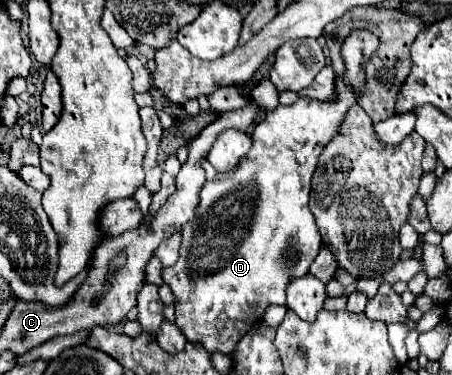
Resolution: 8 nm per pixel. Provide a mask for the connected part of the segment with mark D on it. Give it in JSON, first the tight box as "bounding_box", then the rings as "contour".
{"bounding_box":[163,30,379,354],"contour":[[[369,30],[351,32],[341,46],[345,74],[335,78],[335,100],[319,102],[301,98],[291,106],[279,104],[269,110],[265,120],[255,126],[251,134],[253,146],[239,160],[237,168],[227,174],[219,174],[219,178],[203,186],[197,214],[181,232],[181,256],[171,268],[163,268],[163,280],[171,286],[177,300],[175,324],[187,340],[201,342],[211,352],[231,354],[231,350],[235,350],[235,342],[239,342],[239,338],[243,338],[243,334],[261,320],[269,304],[285,304],[285,288],[289,280],[307,274],[321,248],[321,234],[307,206],[311,178],[323,146],[333,138],[335,130],[339,130],[347,110],[357,104],[357,98],[365,88],[365,64],[375,54],[375,48],[379,48],[379,38],[375,34]]]}

